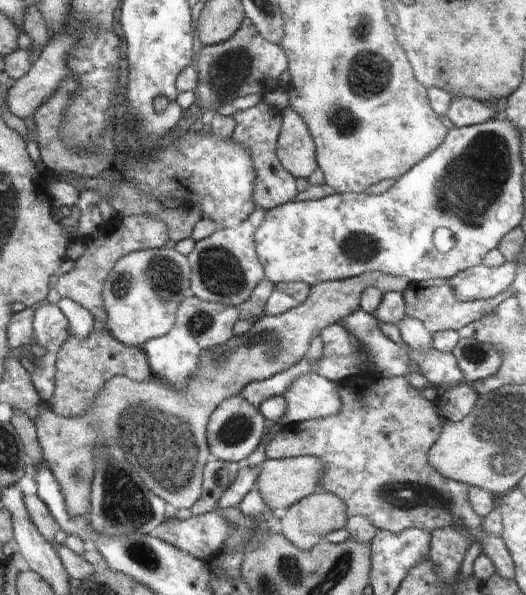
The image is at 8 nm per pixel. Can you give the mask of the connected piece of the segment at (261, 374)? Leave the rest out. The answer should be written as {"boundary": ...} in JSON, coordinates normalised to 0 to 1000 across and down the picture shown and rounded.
{"boundary":[[[721,457],[692,459],[658,471],[616,472],[599,477],[589,484],[586,501],[574,511],[567,511],[563,518],[529,531],[498,529],[483,538],[481,548],[460,565],[443,565],[432,578],[386,590],[382,608],[378,608],[378,625],[357,640],[357,647],[350,654],[329,655],[295,629],[276,640],[257,640],[236,630],[221,630],[196,645],[196,652],[186,659],[186,669],[179,672],[177,684],[163,692],[162,699],[116,701],[93,686],[82,686],[65,706],[70,738],[82,751],[84,776],[101,790],[103,800],[120,820],[131,864],[154,869],[169,862],[175,808],[183,793],[181,750],[186,745],[217,741],[232,755],[240,776],[260,790],[276,818],[310,842],[323,859],[352,866],[384,834],[386,787],[401,773],[392,736],[392,719],[397,716],[399,699],[433,671],[458,662],[477,644],[513,637],[515,632],[546,624],[568,610],[578,602],[589,573],[599,563],[610,565],[610,558],[618,551],[650,541],[652,536],[663,534],[671,524],[683,521],[688,494],[698,489],[698,484],[717,484],[726,494],[766,492],[778,477],[778,471],[762,464],[738,464]]]}

